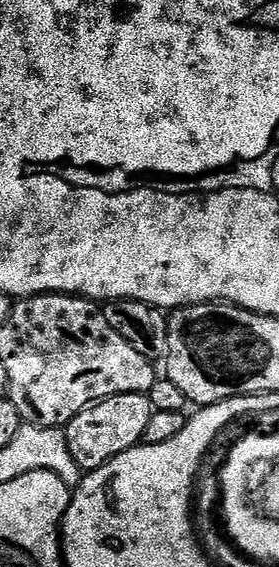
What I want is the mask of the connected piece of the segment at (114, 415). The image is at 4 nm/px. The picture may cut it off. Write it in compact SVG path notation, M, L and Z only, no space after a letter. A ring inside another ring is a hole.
M140 392L100 400L64 425L68 450L72 450L72 458L76 458L83 473L94 472L112 458L143 443L142 435L148 426L148 418L152 418L153 413L154 407L150 404L149 395Z

